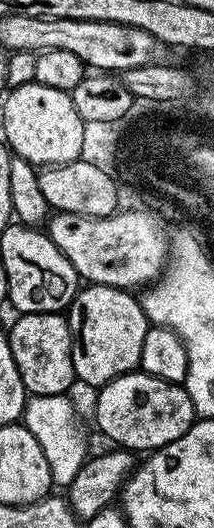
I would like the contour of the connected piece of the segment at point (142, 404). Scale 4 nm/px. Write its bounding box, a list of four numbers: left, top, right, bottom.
[95,370,197,454]

